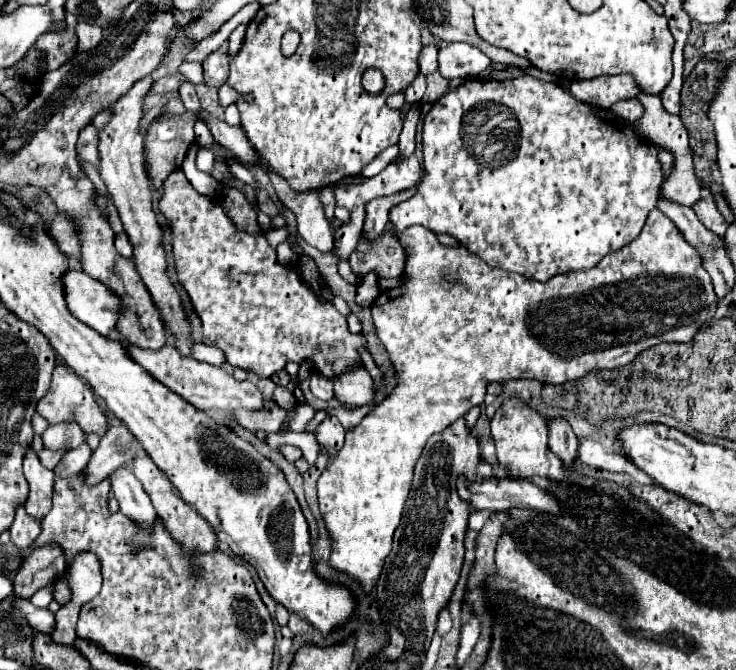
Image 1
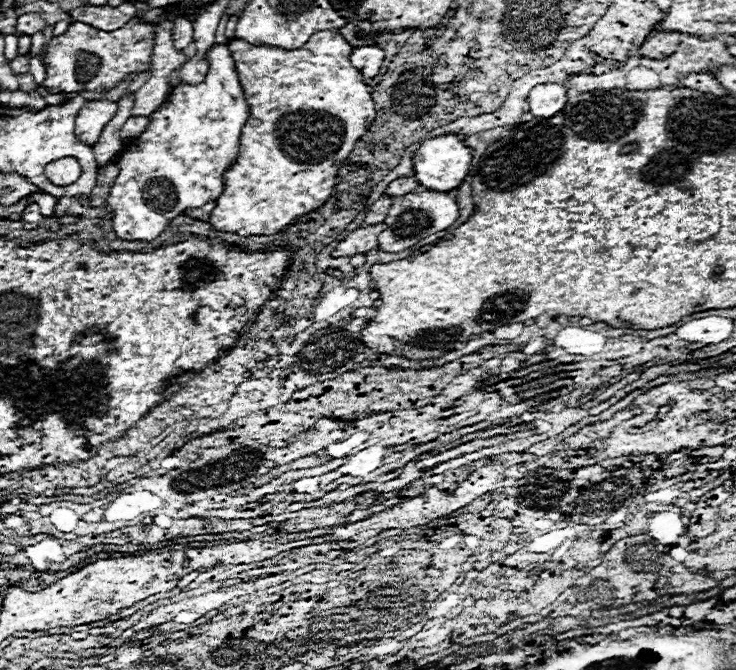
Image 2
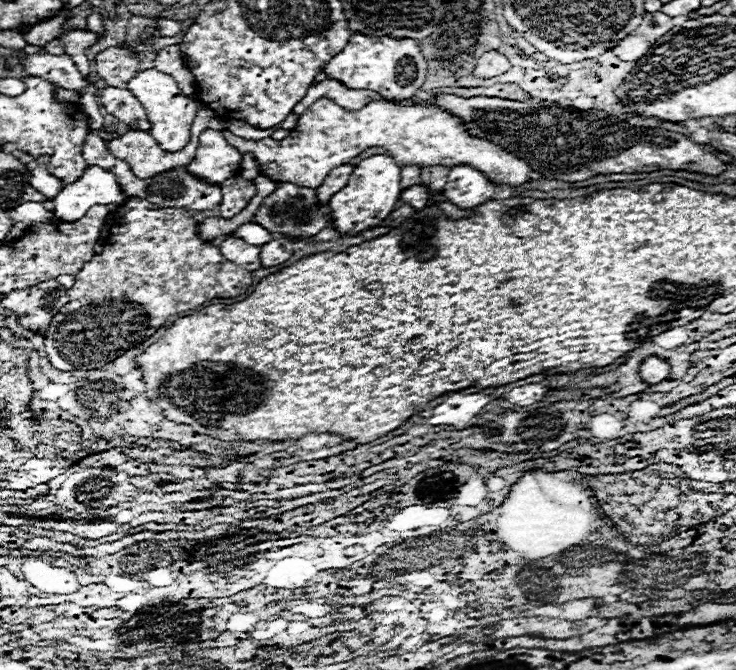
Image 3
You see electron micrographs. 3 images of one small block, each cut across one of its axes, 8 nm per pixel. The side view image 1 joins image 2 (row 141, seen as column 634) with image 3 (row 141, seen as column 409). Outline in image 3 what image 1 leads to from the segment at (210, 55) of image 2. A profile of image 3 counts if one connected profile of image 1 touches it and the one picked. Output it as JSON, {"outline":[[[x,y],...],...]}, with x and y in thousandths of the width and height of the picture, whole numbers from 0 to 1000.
{"outline":[[[277,194],[266,224],[266,236],[253,248],[269,266],[304,272],[326,257],[329,230],[313,218],[299,194]]]}

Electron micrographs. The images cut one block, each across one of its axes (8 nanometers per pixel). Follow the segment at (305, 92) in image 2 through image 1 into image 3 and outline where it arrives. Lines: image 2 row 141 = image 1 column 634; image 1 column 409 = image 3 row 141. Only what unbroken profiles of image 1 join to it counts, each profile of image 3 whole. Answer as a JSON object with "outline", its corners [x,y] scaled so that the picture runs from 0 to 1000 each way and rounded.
{"outline":[[[435,146],[408,173],[402,191],[397,191],[394,203],[386,209],[332,209],[313,194],[302,194],[302,200],[323,227],[345,230],[356,263],[364,263],[372,272],[399,272],[416,281],[435,278],[451,251],[473,245],[476,236],[505,218],[524,221],[527,230],[546,248],[565,245],[611,251],[628,242],[630,248],[644,248],[655,254],[655,260],[660,260],[660,266],[666,266],[671,278],[690,275],[701,281],[723,269],[723,251],[709,242],[709,236],[666,212],[666,206],[639,203],[633,185],[622,173],[592,158],[543,158],[511,149],[497,155],[486,167],[470,167],[459,155]]]}

